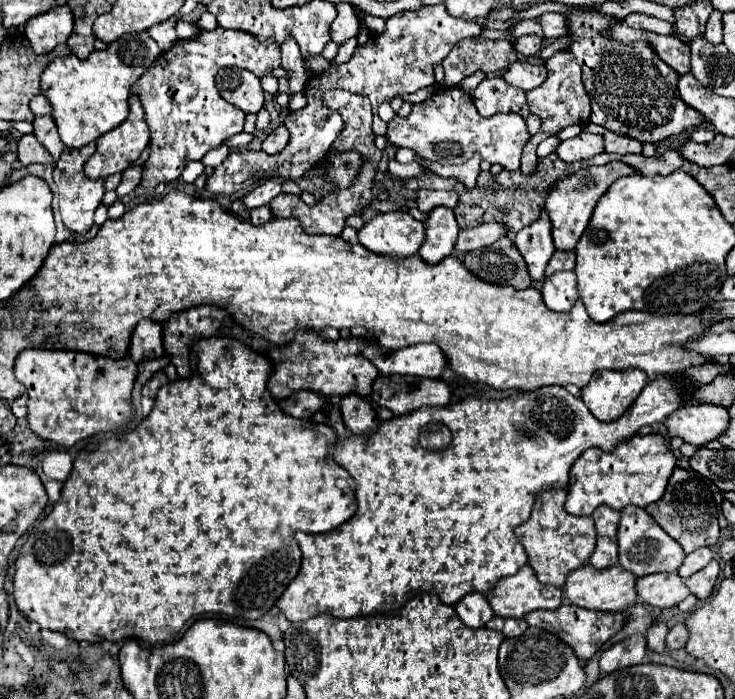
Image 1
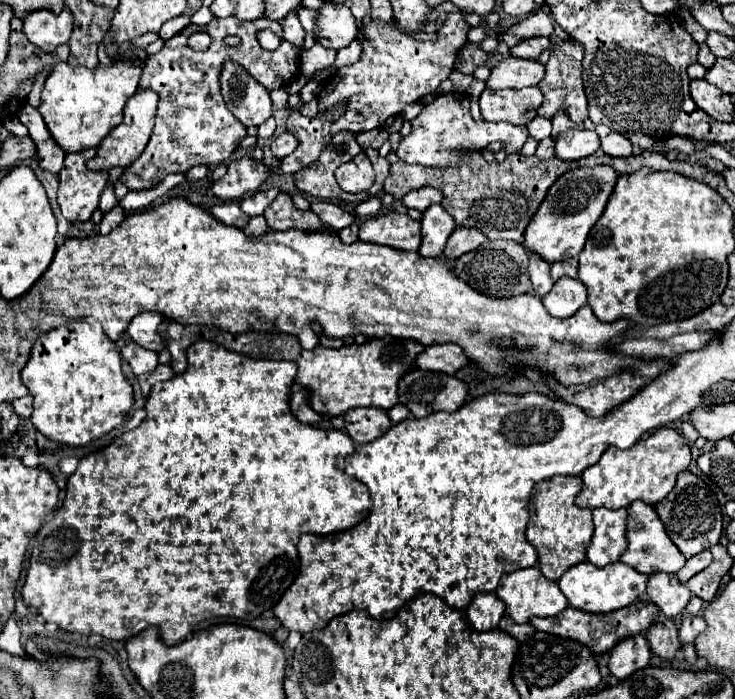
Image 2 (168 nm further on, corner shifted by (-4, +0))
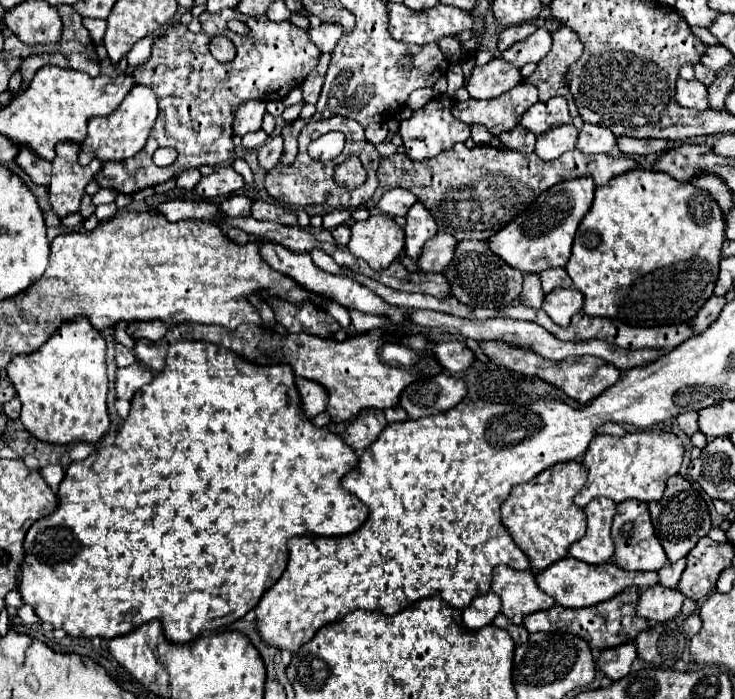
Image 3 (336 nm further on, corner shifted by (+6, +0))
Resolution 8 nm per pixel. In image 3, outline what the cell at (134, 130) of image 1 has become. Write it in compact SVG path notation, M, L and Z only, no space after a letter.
M133 85L129 95L121 101L121 105L113 113L89 119L87 137L81 143L79 151L79 163L87 165L91 159L99 159L105 163L105 161L123 161L133 157L137 151L141 151L141 147L145 147L155 119L157 119L155 93L149 87Z

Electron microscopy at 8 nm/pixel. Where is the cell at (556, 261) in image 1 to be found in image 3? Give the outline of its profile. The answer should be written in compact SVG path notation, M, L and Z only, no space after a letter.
M557 267L557 269L547 269L547 271L543 271L539 277L541 277L541 281L543 281L543 291L545 291L545 293L551 293L553 289L559 289L559 287L573 287L567 271L561 269L561 267Z

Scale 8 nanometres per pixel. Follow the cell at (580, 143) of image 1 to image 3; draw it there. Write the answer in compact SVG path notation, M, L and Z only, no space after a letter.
M561 125L561 127L551 127L545 135L537 137L535 143L535 153L543 161L553 161L565 151L575 147L577 139L577 129L573 125Z

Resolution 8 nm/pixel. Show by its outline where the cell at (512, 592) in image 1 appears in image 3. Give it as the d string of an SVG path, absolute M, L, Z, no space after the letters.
M507 565L493 569L491 591L501 597L501 613L515 625L521 625L527 615L555 605L555 599L537 587L531 571L515 571Z

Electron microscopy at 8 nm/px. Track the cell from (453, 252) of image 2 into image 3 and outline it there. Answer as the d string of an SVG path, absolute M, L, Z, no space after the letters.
M439 231L433 239L429 239L429 243L425 243L419 259L417 259L417 267L421 273L441 273L455 251L457 239L449 233Z

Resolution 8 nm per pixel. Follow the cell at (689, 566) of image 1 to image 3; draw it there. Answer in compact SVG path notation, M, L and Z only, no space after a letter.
M679 559L675 563L667 563L661 571L659 571L659 583L663 587L669 587L669 589L677 589L677 583L681 579L681 573L685 569L685 559Z

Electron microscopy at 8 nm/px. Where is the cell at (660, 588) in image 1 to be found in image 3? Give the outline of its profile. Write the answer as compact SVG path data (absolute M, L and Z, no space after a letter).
M655 585L641 593L637 603L637 615L647 621L665 623L673 619L681 611L681 607L683 607L683 595L677 589Z

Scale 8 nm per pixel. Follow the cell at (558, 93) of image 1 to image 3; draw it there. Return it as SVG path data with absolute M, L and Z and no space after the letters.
M561 25L553 33L553 47L551 51L537 63L535 73L527 79L539 89L539 101L549 101L551 97L565 97L569 101L571 117L579 115L579 109L569 93L569 87L563 83L565 71L571 63L575 63L583 53L583 43L579 37L565 25Z

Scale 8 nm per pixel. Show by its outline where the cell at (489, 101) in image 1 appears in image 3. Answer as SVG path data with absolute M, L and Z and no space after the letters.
M521 81L517 87L495 99L455 101L451 111L455 119L461 119L467 125L479 123L485 125L491 135L501 135L511 131L517 125L517 119L537 101L537 87L529 81Z

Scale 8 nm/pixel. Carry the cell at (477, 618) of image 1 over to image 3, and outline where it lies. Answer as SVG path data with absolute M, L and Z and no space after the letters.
M489 591L489 593L479 595L479 597L475 597L471 601L471 605L463 611L463 623L469 629L477 631L477 629L493 623L495 615L499 611L501 611L501 601L499 601L499 597L493 591Z

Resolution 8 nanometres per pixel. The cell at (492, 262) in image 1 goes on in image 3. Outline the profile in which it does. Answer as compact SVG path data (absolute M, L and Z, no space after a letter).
M459 241L455 247L455 255L443 275L451 283L453 297L469 307L489 307L499 309L503 305L513 303L521 295L523 273L509 267L503 259L491 253L481 241Z

